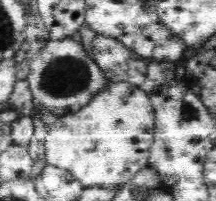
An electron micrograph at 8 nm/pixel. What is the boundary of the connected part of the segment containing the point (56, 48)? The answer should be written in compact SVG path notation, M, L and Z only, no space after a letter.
M72 36L60 40L50 39L32 60L30 70L26 80L32 95L30 115L39 120L48 114L61 117L78 112L112 83L95 58L88 54L81 42L74 41Z

